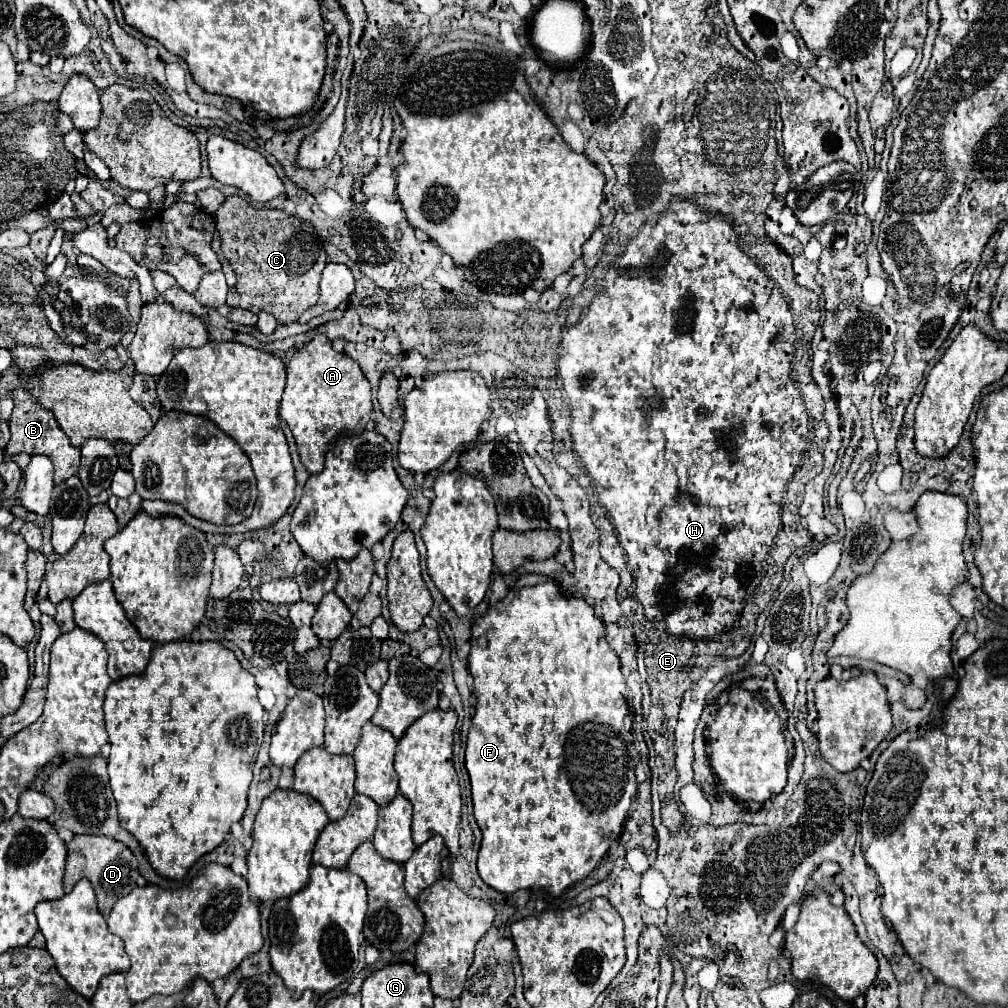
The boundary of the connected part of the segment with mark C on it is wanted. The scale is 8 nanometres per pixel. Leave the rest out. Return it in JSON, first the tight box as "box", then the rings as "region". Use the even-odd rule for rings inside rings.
{"box":[215,196,327,324],"region":[[[229,196],[225,204],[215,212],[215,224],[221,234],[221,248],[237,276],[237,284],[233,290],[229,290],[229,296],[227,296],[229,306],[245,308],[255,314],[269,312],[275,316],[279,324],[291,324],[307,308],[317,304],[319,278],[327,264],[327,254],[323,250],[323,240],[311,222],[305,222],[297,216],[289,216],[283,210],[253,208],[241,196]]]}

